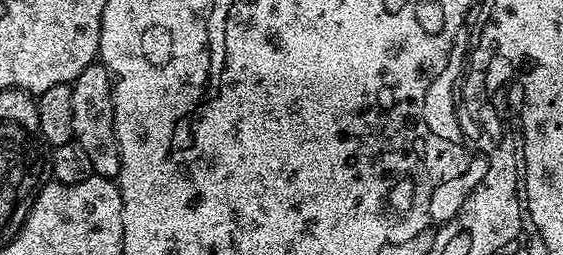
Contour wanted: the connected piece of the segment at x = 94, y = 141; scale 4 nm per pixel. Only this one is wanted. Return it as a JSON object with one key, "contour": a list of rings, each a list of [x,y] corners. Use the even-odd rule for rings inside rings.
{"contour":[[[102,62],[89,65],[81,70],[79,77],[71,85],[73,94],[73,134],[74,143],[85,150],[89,166],[96,176],[115,180],[121,170],[121,150],[115,133],[115,107],[113,106],[113,77]]]}

